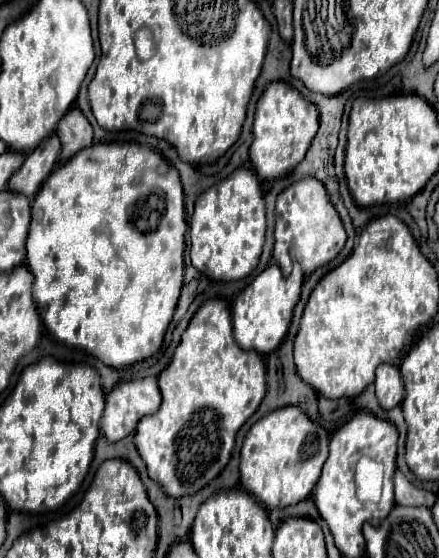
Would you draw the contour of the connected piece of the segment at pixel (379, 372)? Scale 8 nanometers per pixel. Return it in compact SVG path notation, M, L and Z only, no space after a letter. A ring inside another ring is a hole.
M380 365L376 369L376 397L382 409L394 409L404 399L404 383L396 365Z

